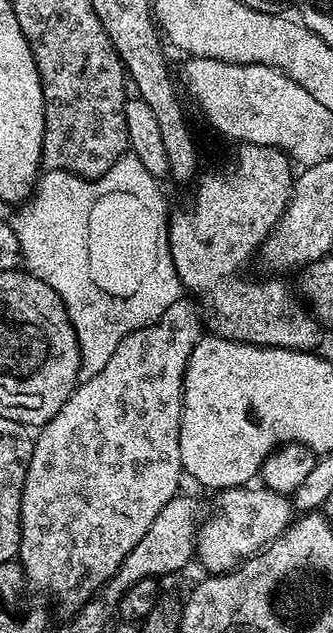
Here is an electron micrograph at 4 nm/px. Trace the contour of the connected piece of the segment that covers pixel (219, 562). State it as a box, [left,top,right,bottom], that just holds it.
[196,486,295,574]

